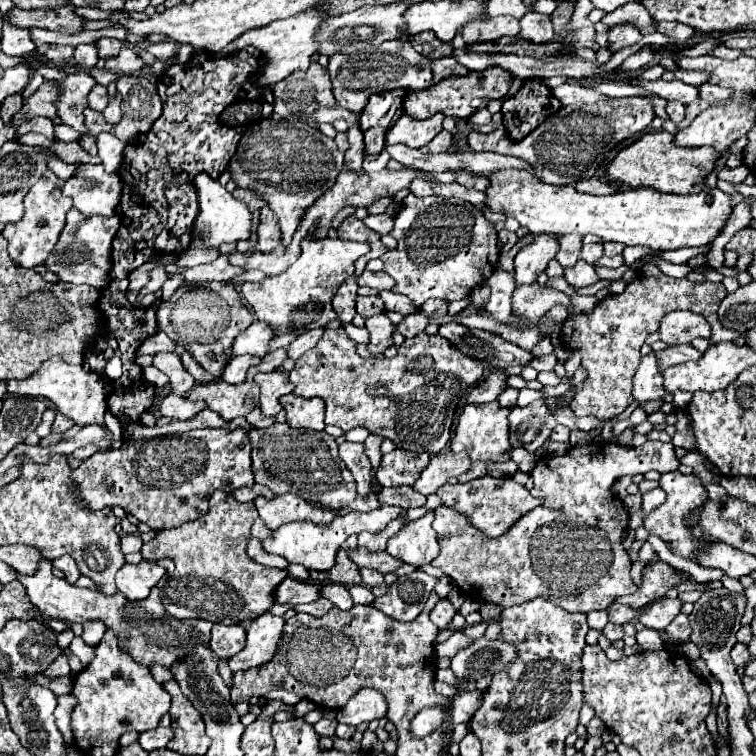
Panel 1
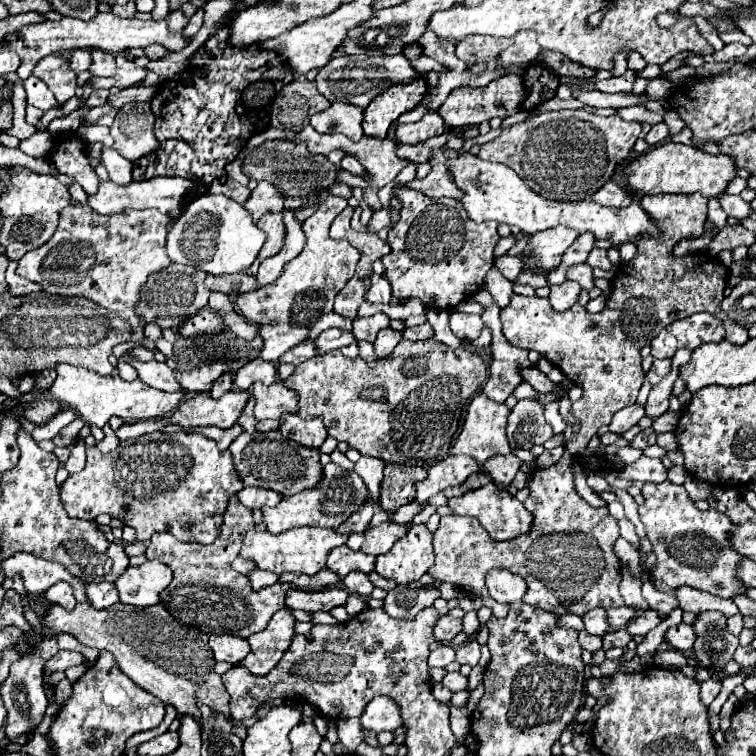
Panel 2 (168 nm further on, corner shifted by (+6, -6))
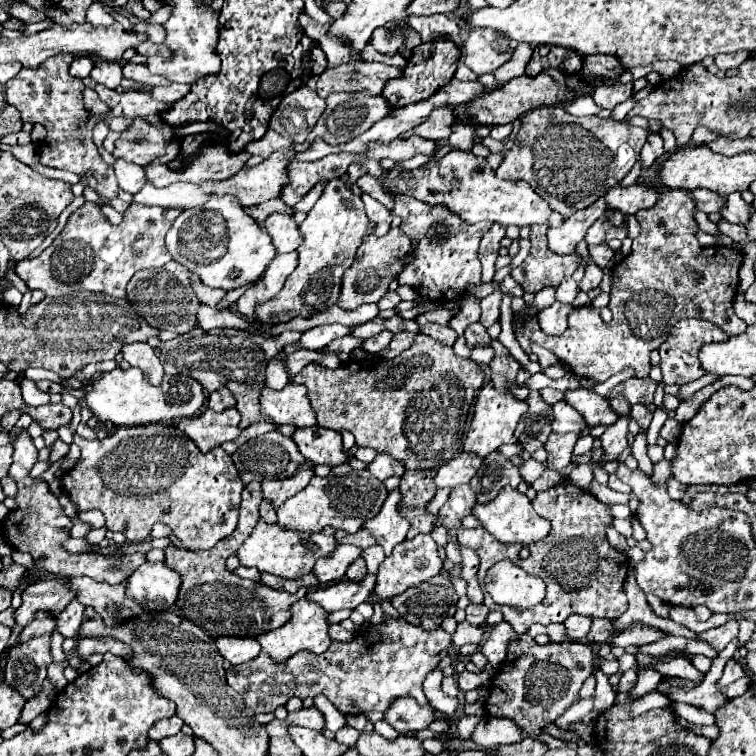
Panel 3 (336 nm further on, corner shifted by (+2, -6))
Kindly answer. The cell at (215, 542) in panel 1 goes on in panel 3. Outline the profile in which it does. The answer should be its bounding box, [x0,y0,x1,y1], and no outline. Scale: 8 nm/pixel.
[165,484,307,636]

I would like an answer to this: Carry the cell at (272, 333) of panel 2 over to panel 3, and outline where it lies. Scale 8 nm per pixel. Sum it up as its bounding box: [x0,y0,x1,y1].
[283,324,351,356]

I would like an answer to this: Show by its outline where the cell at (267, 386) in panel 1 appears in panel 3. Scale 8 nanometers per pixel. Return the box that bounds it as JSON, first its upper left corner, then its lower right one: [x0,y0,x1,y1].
[261,382,315,426]

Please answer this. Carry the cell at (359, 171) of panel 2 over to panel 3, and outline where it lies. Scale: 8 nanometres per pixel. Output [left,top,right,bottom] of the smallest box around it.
[355,174,393,210]

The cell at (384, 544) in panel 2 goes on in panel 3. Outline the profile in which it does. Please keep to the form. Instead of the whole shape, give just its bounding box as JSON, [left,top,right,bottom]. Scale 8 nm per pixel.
[365,488,409,556]

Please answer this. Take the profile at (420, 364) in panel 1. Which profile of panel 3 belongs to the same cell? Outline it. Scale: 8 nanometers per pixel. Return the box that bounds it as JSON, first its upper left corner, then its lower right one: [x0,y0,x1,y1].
[293,334,485,470]

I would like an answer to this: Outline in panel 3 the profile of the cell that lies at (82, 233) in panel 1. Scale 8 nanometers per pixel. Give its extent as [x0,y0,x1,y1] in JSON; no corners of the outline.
[15,202,181,298]

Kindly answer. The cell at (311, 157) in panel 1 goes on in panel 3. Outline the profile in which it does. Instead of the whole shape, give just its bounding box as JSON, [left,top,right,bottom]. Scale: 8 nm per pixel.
[237,252,297,318]

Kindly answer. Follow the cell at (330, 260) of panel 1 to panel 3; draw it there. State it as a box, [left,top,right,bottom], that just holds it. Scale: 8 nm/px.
[255,180,373,326]

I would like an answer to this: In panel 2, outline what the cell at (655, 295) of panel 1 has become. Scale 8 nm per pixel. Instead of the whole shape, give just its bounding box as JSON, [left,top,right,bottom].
[501,192,749,456]

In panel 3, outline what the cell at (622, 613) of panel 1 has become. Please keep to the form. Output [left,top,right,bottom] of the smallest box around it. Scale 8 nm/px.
[565,614,591,640]

